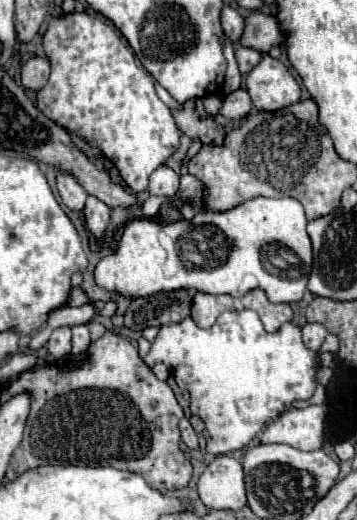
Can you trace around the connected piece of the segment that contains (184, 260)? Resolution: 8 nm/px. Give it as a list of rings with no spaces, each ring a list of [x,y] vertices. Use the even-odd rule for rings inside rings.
[[[256,197],[226,213],[204,211],[194,215],[192,221],[182,219],[170,225],[160,225],[152,219],[134,219],[126,225],[116,253],[104,257],[96,265],[94,281],[96,285],[102,285],[108,291],[118,291],[120,295],[136,297],[146,297],[158,291],[174,291],[178,287],[194,287],[202,293],[226,293],[238,297],[260,287],[266,291],[272,303],[292,303],[302,299],[310,269],[312,243],[306,233],[306,215],[302,203],[298,203],[298,199],[294,197]],[[272,259],[282,259],[286,267],[276,267]]]

